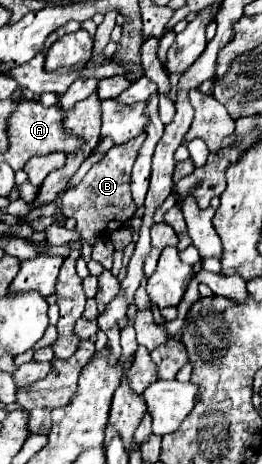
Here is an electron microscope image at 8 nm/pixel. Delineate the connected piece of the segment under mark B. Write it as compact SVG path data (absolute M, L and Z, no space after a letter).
M143 136L133 138L131 142L113 146L103 156L101 162L91 166L91 170L85 174L85 178L77 186L65 190L61 210L67 218L77 220L75 228L81 232L81 238L87 240L89 244L95 244L101 236L107 236L111 230L121 228L125 220L135 214L135 204L129 192L129 176L131 176L131 166L135 164L141 144L143 144Z

